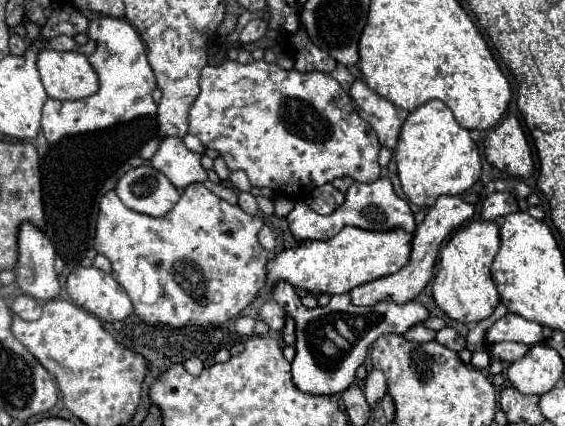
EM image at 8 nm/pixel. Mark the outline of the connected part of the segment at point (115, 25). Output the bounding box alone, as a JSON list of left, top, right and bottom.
[42,17,156,143]

